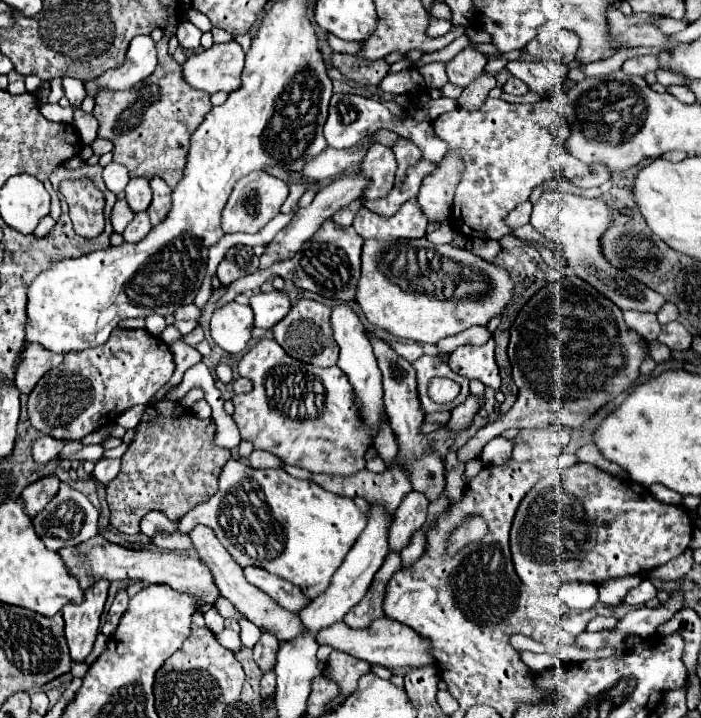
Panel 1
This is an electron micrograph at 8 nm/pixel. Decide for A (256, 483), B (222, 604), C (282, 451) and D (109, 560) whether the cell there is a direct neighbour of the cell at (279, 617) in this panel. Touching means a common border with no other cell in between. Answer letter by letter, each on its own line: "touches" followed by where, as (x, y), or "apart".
A: touches (219, 541)
B: touches (230, 602)
C: apart
D: touches (208, 570)

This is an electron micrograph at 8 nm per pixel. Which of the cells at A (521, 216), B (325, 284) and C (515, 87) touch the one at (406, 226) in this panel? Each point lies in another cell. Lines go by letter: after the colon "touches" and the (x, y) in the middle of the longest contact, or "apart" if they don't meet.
A: apart
B: touches (357, 232)
C: apart

